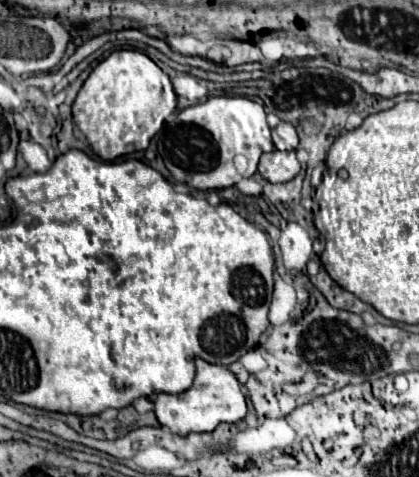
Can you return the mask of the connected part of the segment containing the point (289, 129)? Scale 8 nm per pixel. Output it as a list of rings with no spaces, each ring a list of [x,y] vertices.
[[[279,122],[273,130],[273,144],[277,150],[295,150],[299,144],[295,128],[289,122]]]

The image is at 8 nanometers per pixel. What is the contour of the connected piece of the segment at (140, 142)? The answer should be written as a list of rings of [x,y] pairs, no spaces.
[[[117,50],[99,62],[73,102],[73,122],[101,160],[145,150],[173,108],[165,102],[163,70],[139,50]]]

